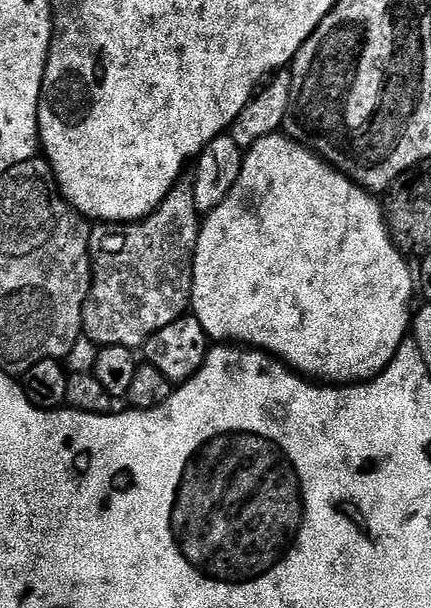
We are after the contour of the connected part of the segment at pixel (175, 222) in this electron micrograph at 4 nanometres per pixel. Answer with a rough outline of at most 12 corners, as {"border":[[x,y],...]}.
{"border":[[184,175],[91,230],[83,332],[138,350],[191,308],[201,214]]}

